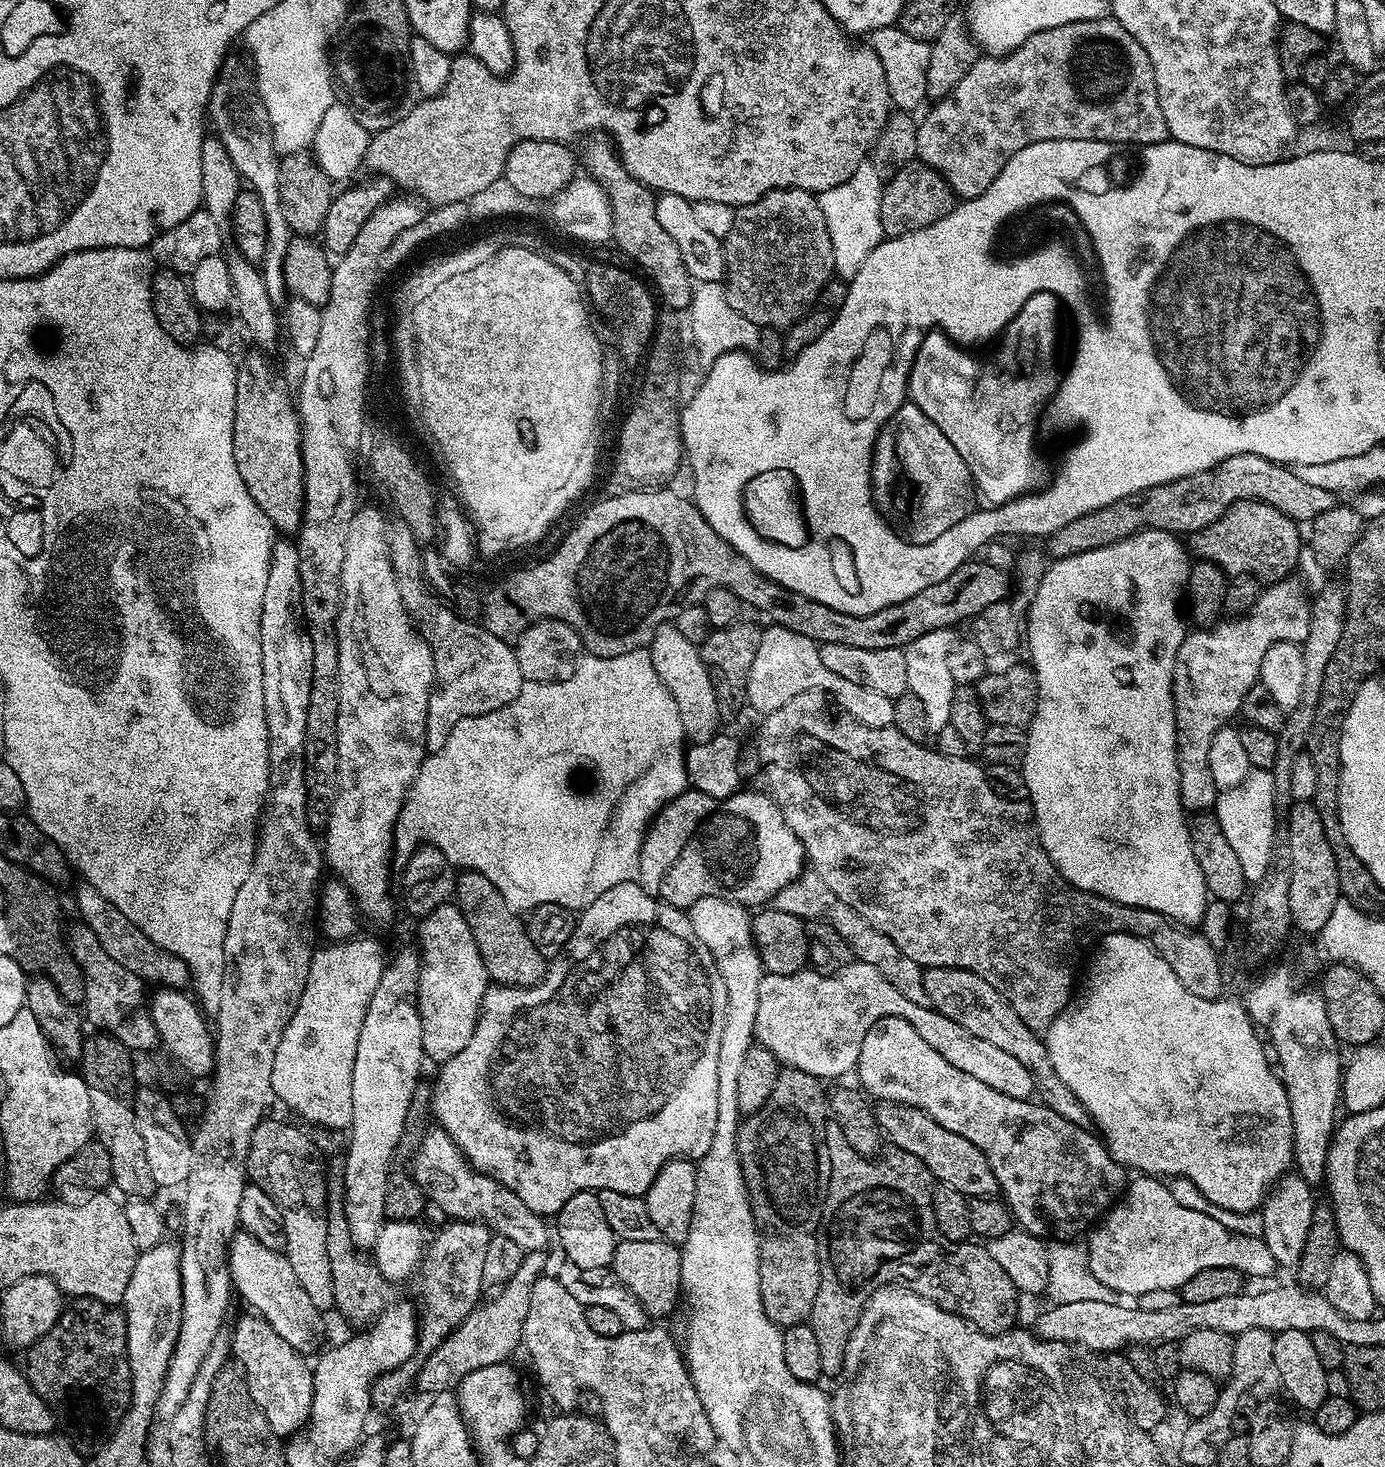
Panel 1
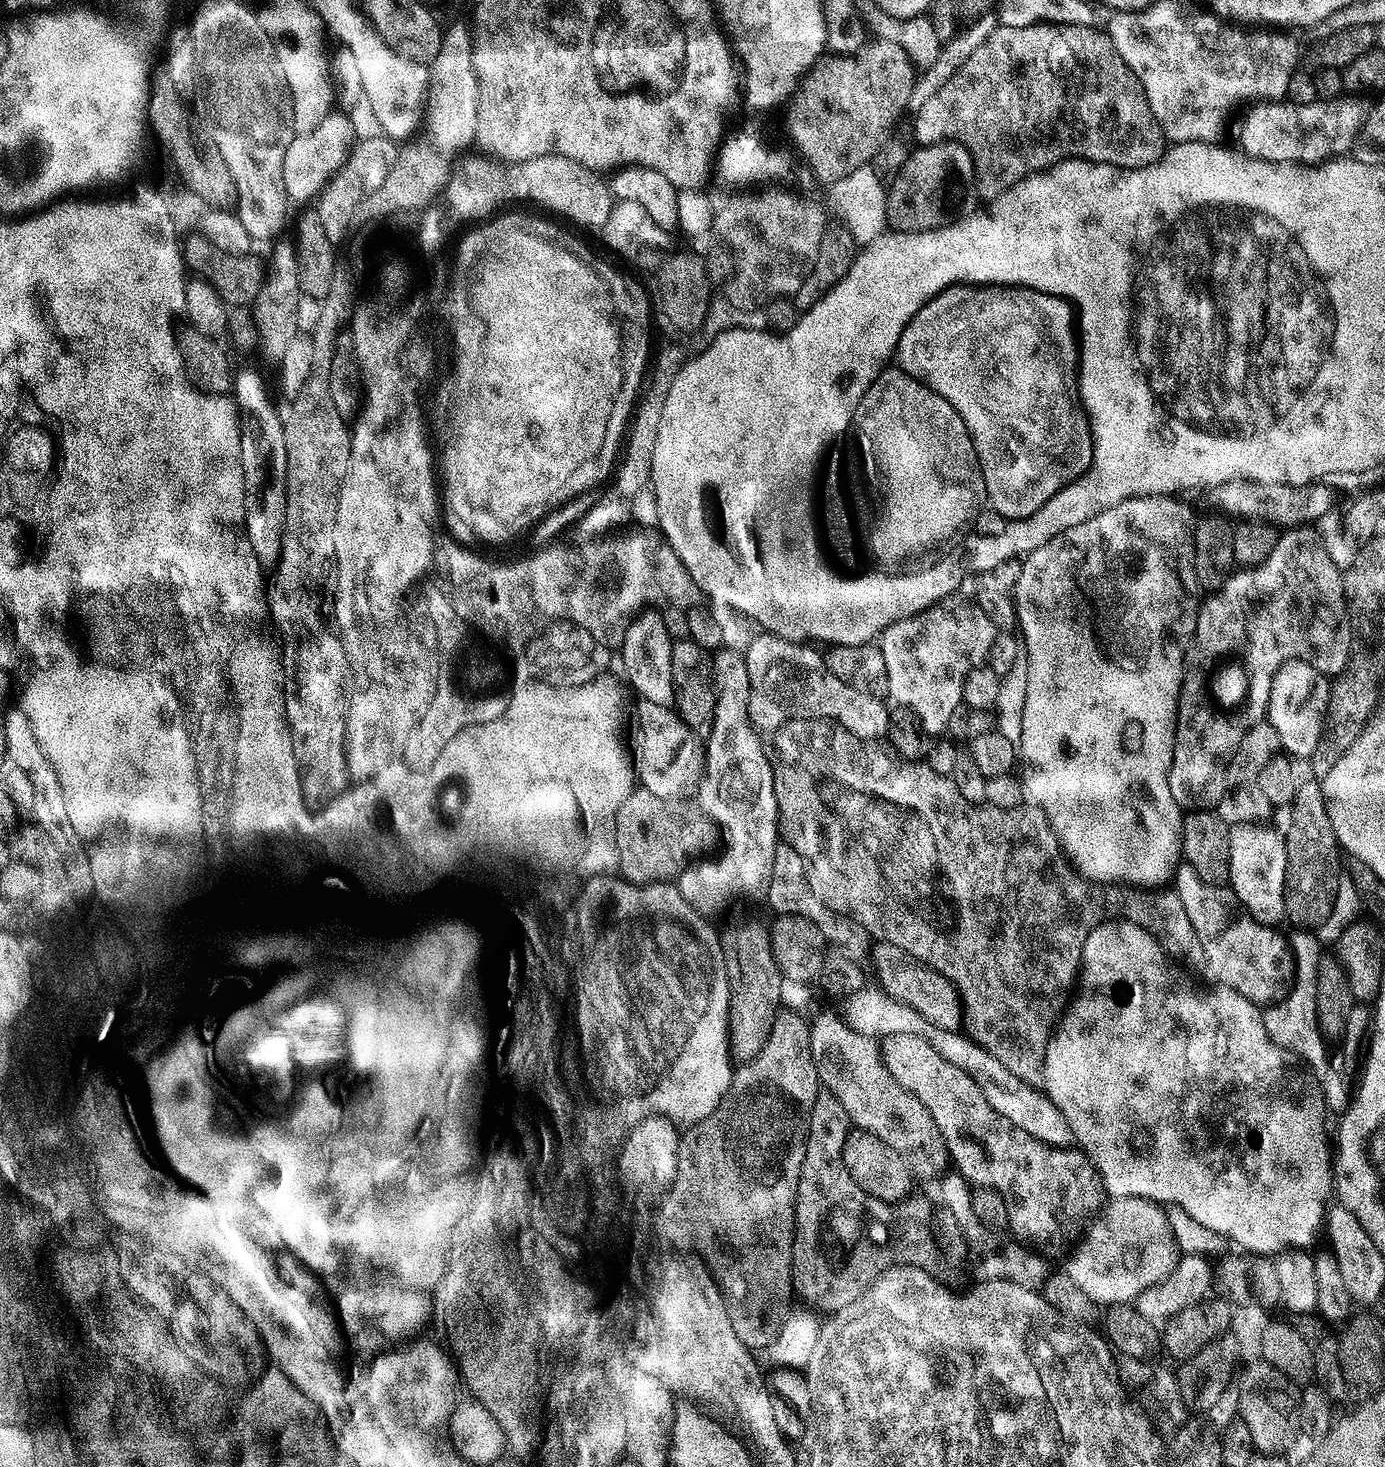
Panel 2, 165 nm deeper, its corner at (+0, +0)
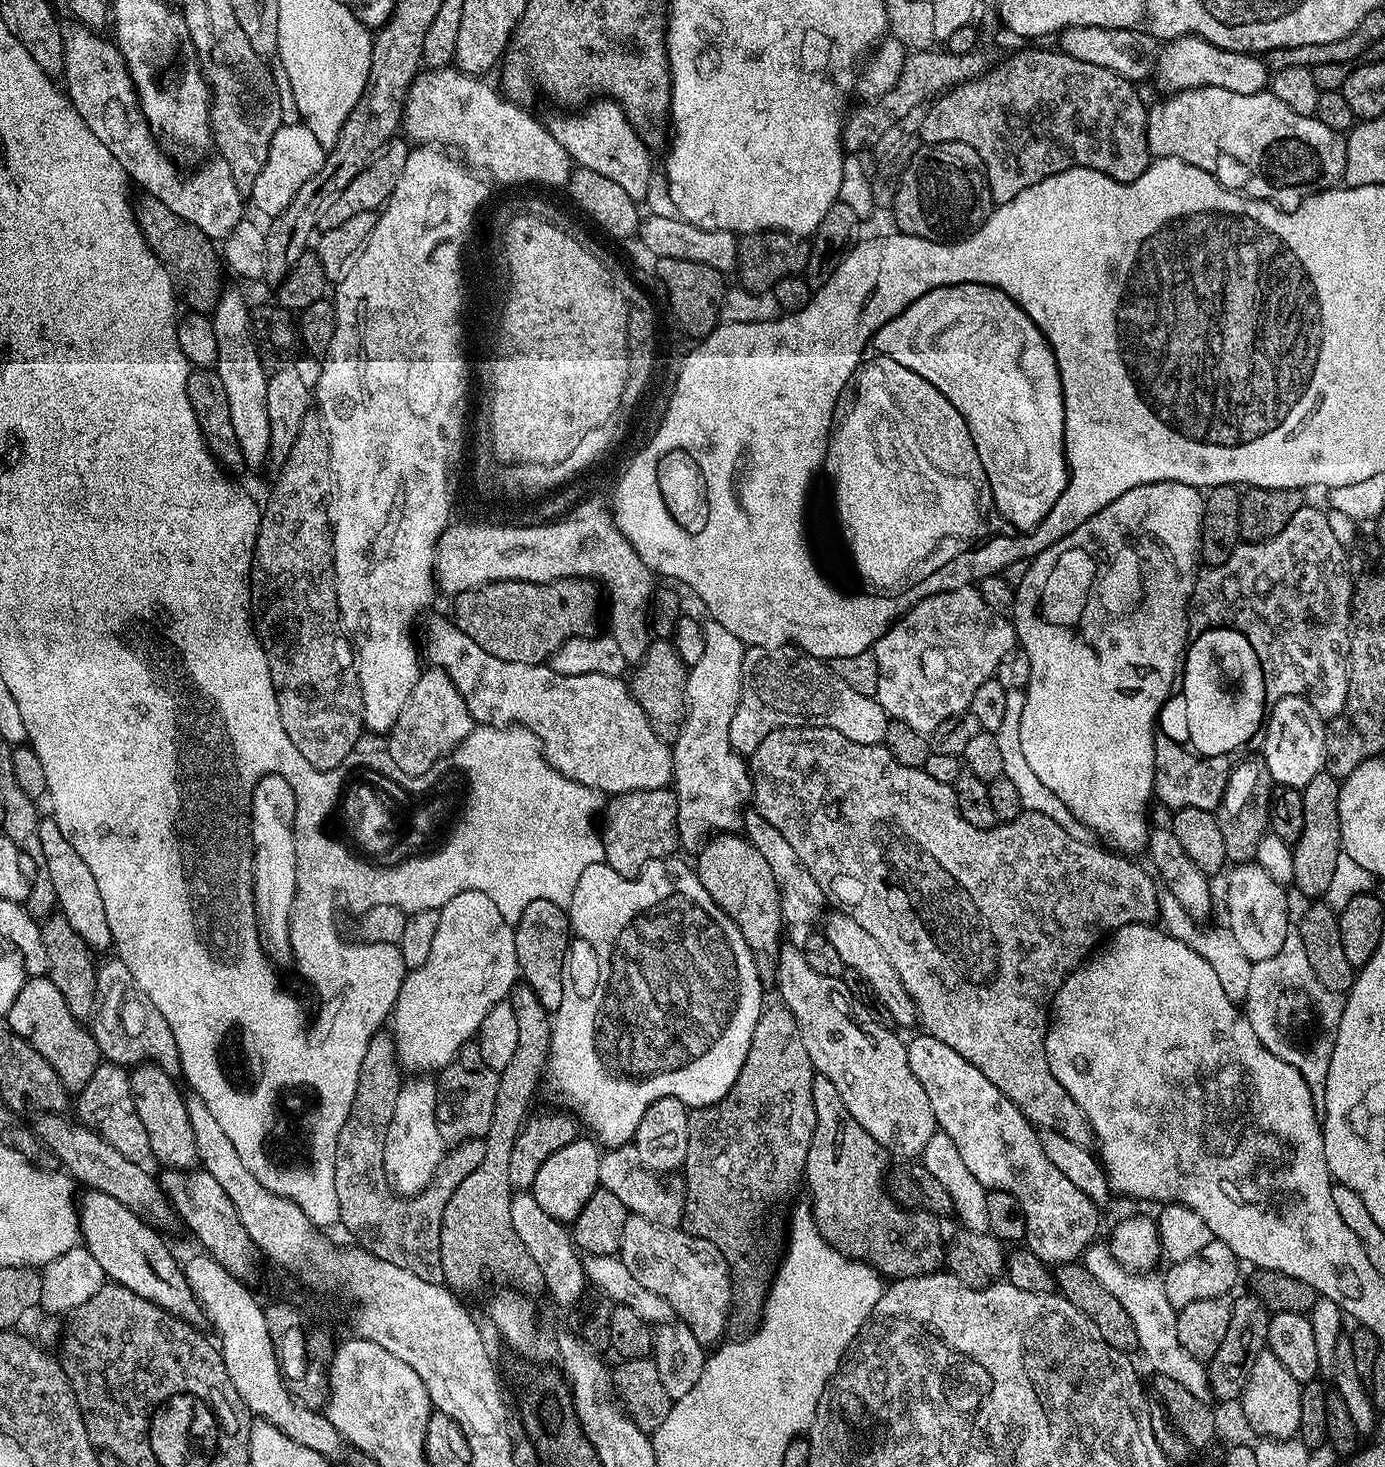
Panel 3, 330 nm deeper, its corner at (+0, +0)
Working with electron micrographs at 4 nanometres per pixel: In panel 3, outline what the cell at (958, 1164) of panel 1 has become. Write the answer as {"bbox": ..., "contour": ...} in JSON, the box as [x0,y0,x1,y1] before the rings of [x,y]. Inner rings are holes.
{"bbox":[774,943,937,1158],"contour":[[[785,943],[780,949],[780,958],[776,961],[774,984],[780,987],[779,999],[784,1007],[794,1014],[798,1022],[798,1030],[802,1034],[802,1046],[806,1046],[806,1054],[810,1054],[813,1069],[819,1075],[830,1078],[834,1082],[834,1090],[842,1098],[846,1110],[874,1142],[881,1144],[885,1153],[904,1158],[919,1157],[926,1150],[930,1138],[937,1132],[934,1110],[930,1110],[930,1098],[926,1098],[926,1090],[922,1090],[922,1082],[914,1078],[910,1070],[908,1045],[899,1040],[888,1028],[883,1028],[872,1017],[873,1013],[864,1008],[846,990],[846,982],[838,976],[818,974],[810,962],[806,962],[803,947]]]}

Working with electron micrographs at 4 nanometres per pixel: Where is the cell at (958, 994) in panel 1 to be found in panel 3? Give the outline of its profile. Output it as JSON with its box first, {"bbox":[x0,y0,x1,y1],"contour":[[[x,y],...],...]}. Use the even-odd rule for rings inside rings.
{"bbox":[822,910,918,1028],"contour":[[[839,910],[832,911],[823,917],[825,920],[822,935],[828,939],[830,946],[834,946],[834,950],[838,950],[844,967],[858,970],[858,974],[866,977],[866,982],[870,982],[870,986],[874,990],[879,1007],[881,1009],[884,1007],[902,1027],[908,1028],[911,1024],[915,1025],[918,1020],[916,1006],[900,985],[898,970],[894,970],[894,966],[890,966],[890,958],[886,958],[882,946],[878,946],[878,942],[874,942],[874,938],[870,938],[870,934],[866,934],[866,930],[862,930],[862,926],[858,926],[858,922],[854,922],[854,918],[850,918],[845,912]]]}

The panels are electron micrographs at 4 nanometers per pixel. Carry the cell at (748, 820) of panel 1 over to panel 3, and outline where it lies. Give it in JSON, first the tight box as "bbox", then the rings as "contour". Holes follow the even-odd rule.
{"bbox":[602,787,678,876],"contour":[[[671,787],[637,792],[621,792],[607,801],[602,812],[604,828],[604,863],[610,865],[620,876],[635,876],[651,860],[662,860],[673,855],[678,848],[676,819],[678,806],[676,793]],[[608,808],[608,809],[607,809]]]}

